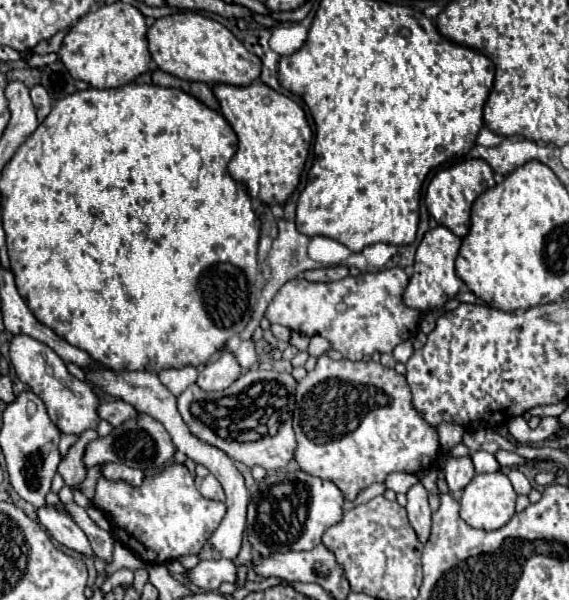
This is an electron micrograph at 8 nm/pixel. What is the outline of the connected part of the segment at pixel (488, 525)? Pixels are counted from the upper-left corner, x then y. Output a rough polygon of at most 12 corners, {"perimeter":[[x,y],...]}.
{"perimeter":[[503,472],[475,474],[463,490],[461,518],[497,530],[515,514]]}

